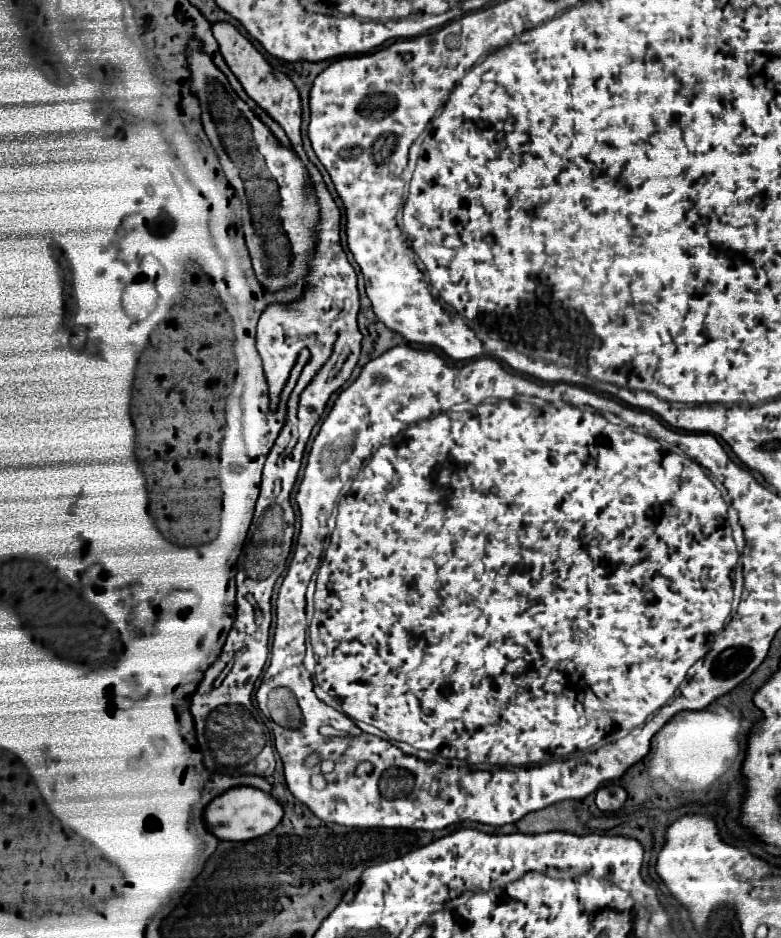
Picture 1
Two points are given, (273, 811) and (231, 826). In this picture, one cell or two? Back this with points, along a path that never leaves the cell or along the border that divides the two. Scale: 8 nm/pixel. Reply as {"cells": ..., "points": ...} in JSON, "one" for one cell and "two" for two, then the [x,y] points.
{"cells":"one","points":[[257,809]]}

